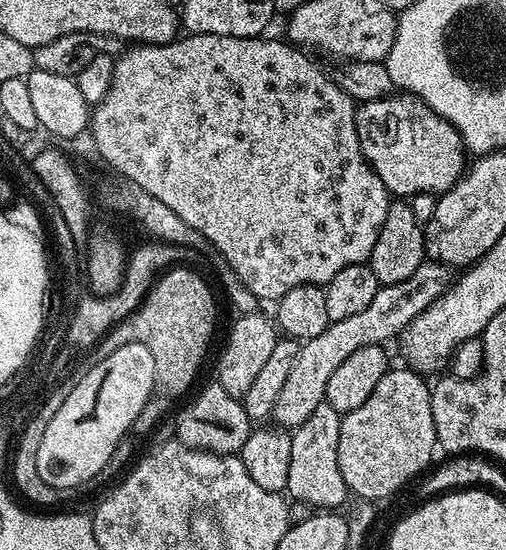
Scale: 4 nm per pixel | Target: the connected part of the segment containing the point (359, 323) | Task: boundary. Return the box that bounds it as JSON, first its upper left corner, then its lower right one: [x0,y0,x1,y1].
[272,259,450,431]

